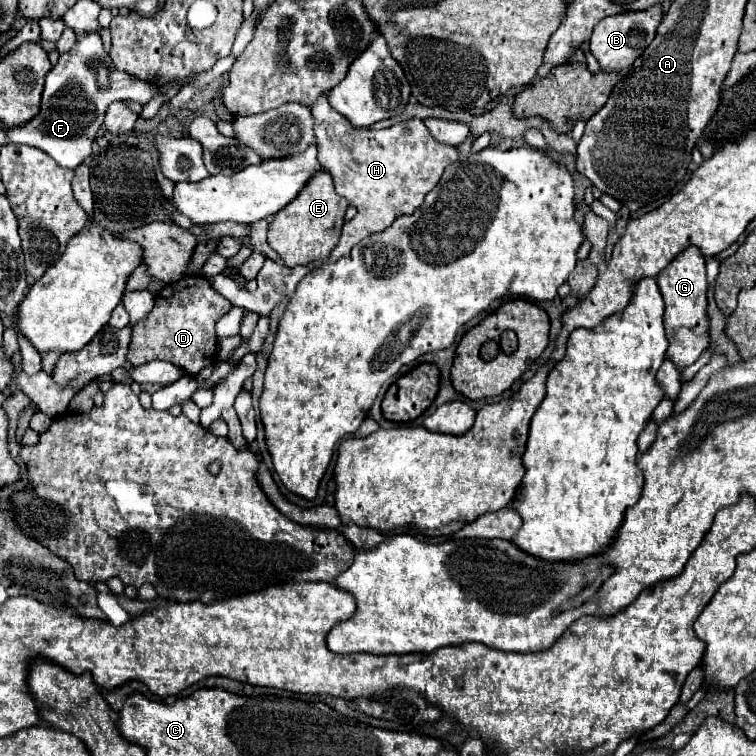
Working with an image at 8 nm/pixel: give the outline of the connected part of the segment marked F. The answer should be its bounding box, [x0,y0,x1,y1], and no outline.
[3,34,157,168]

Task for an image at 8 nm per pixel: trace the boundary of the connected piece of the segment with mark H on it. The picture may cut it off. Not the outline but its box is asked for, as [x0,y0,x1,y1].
[311,94,457,264]

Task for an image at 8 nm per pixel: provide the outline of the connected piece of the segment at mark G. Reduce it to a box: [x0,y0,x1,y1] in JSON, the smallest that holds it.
[659,246,709,368]

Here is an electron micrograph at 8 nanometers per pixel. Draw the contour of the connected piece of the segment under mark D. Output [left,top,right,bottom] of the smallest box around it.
[127,274,233,376]

